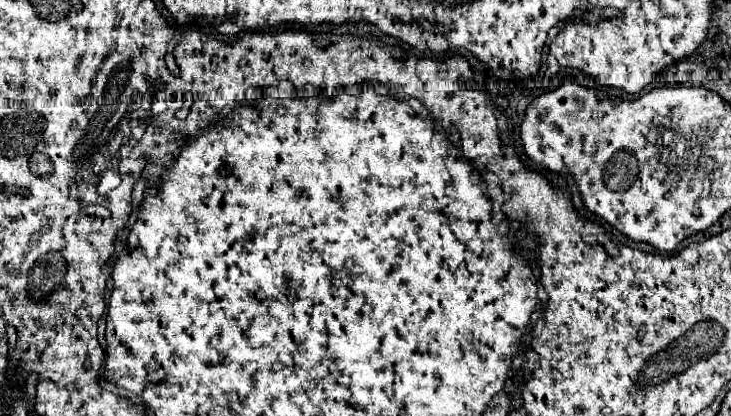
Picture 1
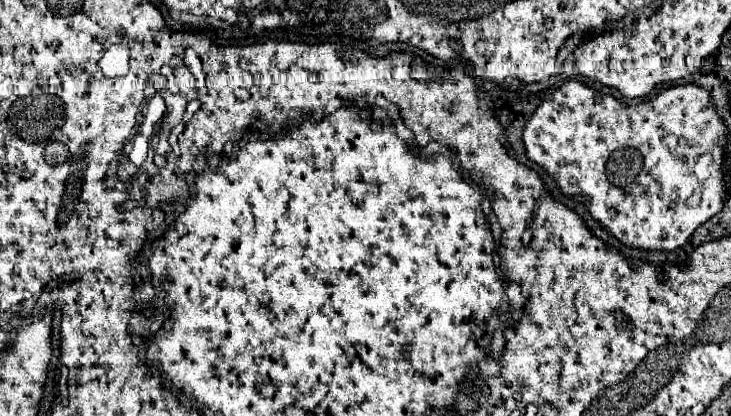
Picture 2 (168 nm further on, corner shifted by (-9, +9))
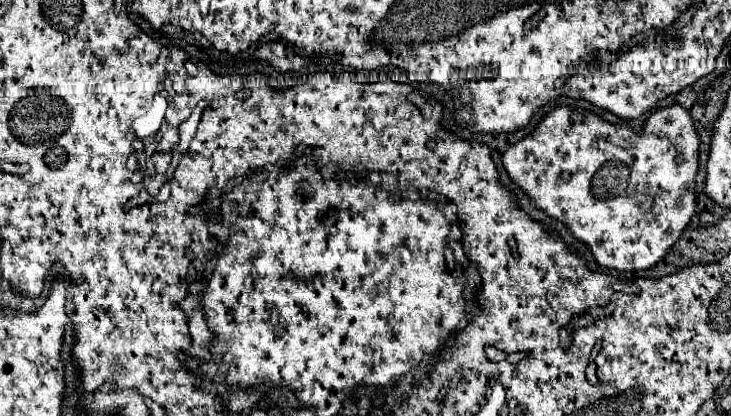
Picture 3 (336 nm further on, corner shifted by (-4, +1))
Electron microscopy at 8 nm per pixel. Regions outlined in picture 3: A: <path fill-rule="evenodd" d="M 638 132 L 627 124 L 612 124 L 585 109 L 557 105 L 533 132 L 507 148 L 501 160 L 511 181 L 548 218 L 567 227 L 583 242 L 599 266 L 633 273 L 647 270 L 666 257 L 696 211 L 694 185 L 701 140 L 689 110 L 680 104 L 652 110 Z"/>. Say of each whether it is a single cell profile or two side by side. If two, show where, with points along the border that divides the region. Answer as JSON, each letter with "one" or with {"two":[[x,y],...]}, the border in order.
{"A":"one"}

